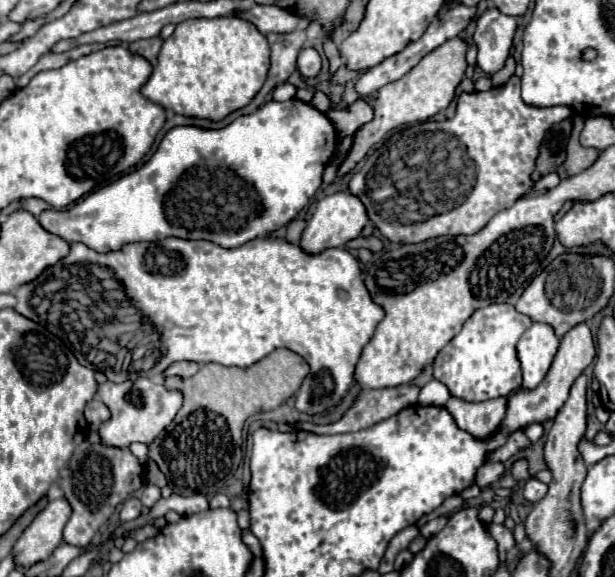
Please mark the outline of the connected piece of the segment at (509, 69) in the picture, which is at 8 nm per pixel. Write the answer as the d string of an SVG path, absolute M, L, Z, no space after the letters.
M509 55L505 67L499 69L497 73L493 73L493 75L491 75L491 81L493 81L495 87L499 87L499 85L503 85L503 83L513 75L513 73L515 73L515 59L513 59L513 55Z

